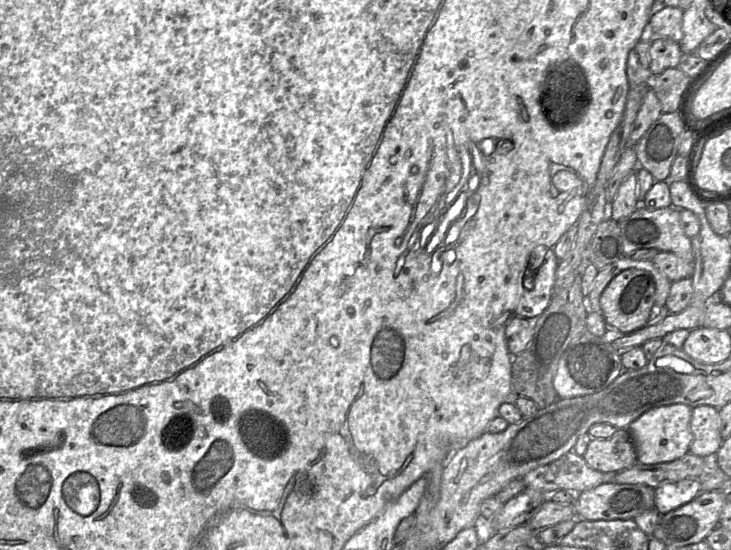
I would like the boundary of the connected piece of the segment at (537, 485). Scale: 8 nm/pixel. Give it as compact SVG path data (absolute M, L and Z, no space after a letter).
M570 451L549 464L529 471L522 480L526 489L539 490L547 495L558 490L579 494L612 482L612 475L590 468L583 456Z

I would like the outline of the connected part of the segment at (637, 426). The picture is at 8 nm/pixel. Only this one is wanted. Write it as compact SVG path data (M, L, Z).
M686 404L660 406L648 410L633 421L628 429L636 448L637 462L654 465L672 462L686 455L692 442L690 430L692 410L693 408Z

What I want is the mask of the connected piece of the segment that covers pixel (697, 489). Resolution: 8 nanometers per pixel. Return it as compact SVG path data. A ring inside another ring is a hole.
M687 478L663 484L654 490L654 509L664 515L695 499L701 493L701 484L697 478Z

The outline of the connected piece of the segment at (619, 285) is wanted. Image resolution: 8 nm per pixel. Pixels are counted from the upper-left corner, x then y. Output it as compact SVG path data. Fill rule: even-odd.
M627 269L615 276L600 296L601 314L607 327L621 333L642 330L654 319L655 281L653 276L639 269Z

